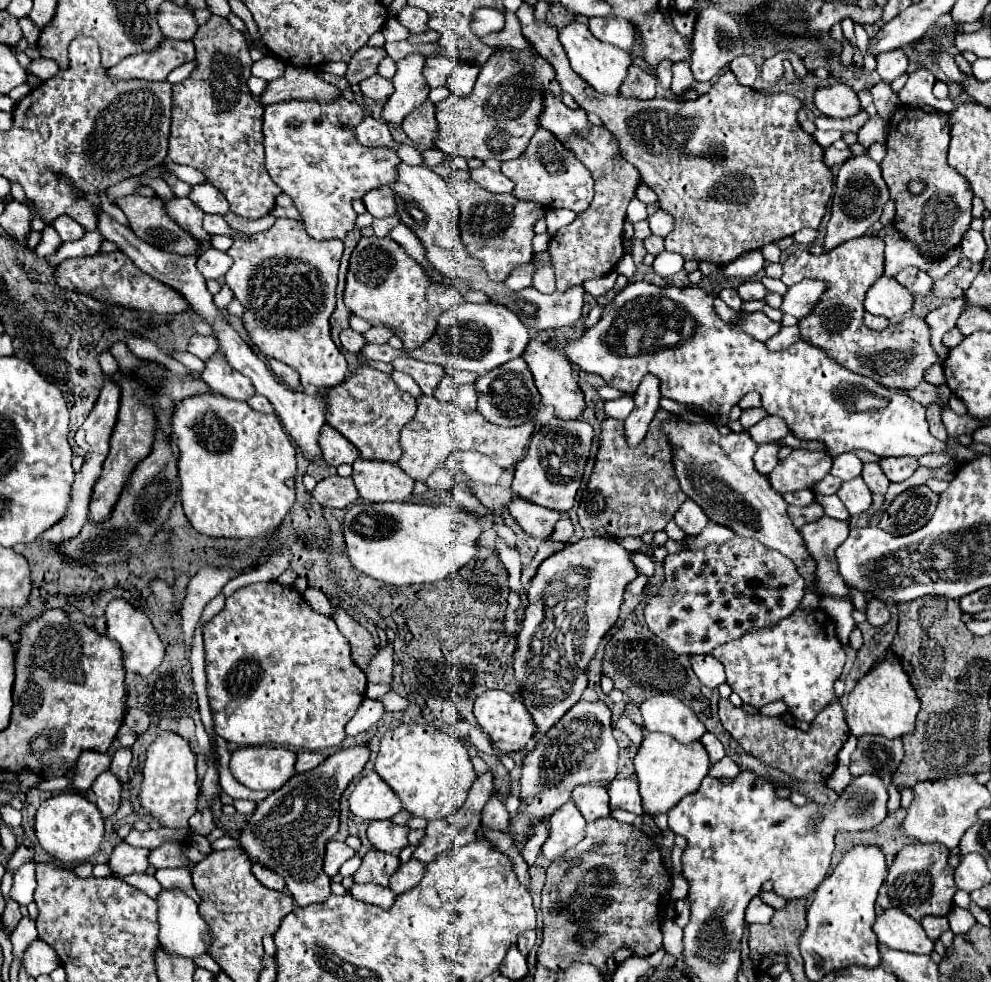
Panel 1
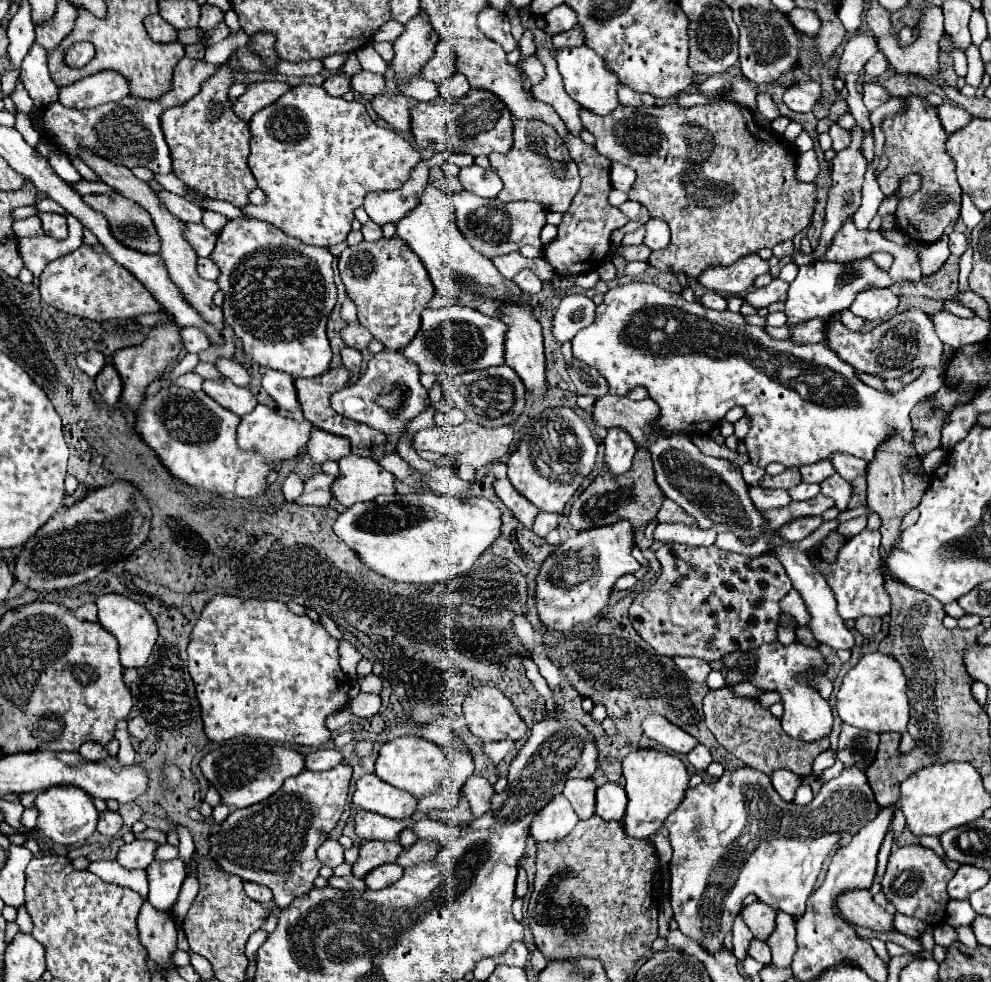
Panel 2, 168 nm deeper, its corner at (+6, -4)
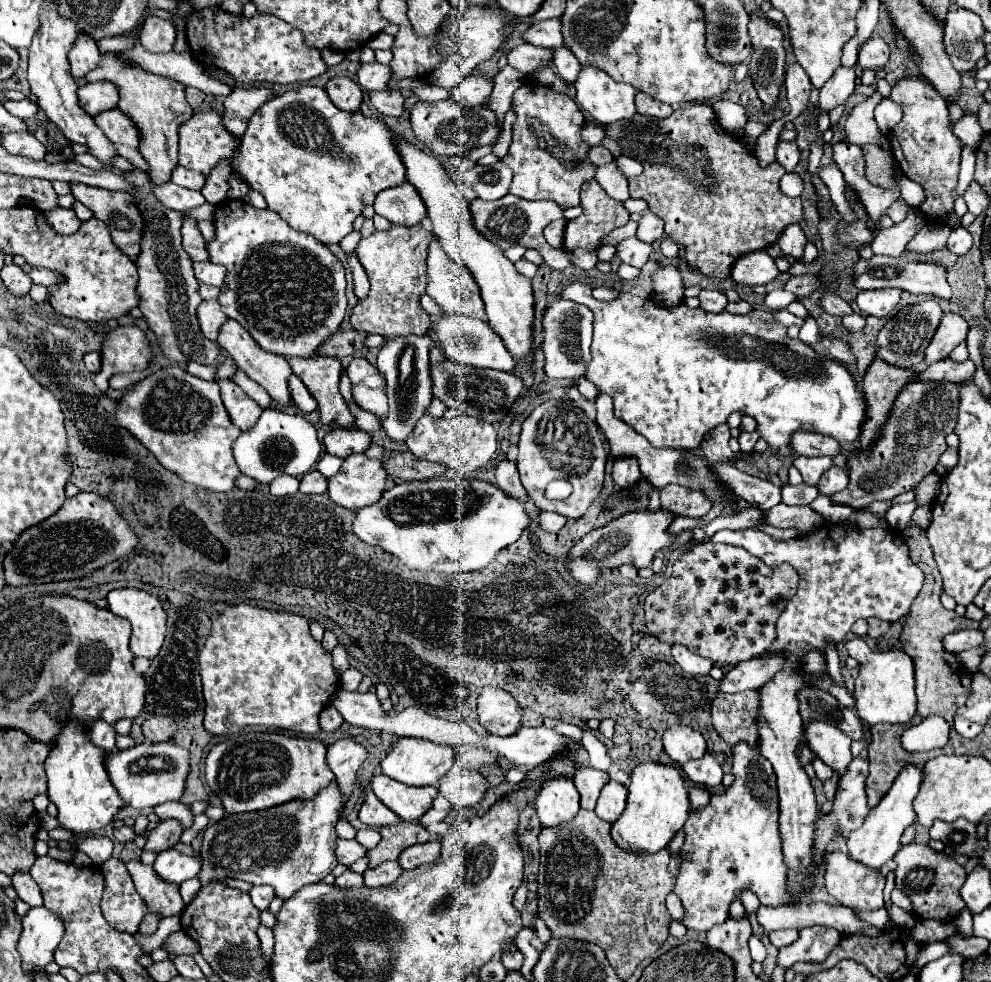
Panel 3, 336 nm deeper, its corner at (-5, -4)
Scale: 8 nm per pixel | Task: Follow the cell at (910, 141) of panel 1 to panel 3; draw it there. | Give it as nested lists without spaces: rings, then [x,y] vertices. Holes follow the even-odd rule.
[[[901,78],[893,86],[891,100],[899,102],[903,108],[901,122],[889,132],[891,154],[901,172],[909,180],[921,184],[927,192],[927,200],[919,210],[931,220],[943,220],[953,210],[955,198],[951,192],[957,186],[959,156],[963,148],[961,140],[951,132],[947,102],[923,78]]]

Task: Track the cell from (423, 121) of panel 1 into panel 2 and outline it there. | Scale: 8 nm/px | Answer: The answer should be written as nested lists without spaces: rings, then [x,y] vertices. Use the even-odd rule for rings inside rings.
[[[396,94],[396,96],[376,96],[372,102],[372,108],[380,118],[384,118],[394,130],[410,132],[412,116],[410,110],[418,104],[416,98]]]

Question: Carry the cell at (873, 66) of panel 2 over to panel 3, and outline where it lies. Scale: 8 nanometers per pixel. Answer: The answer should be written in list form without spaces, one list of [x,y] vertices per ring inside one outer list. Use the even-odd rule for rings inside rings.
[[[871,36],[861,48],[859,48],[859,66],[861,68],[881,68],[889,60],[889,46],[879,38]]]

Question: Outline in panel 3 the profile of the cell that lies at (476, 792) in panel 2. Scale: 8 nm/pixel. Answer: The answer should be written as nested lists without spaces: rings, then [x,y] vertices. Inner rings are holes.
[[[461,770],[459,774],[449,772],[439,780],[439,794],[457,808],[473,808],[485,798],[485,778],[475,770]]]

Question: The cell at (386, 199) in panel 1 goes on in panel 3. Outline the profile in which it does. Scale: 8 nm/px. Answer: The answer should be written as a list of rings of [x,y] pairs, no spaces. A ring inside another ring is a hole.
[[[409,182],[379,192],[373,208],[375,214],[387,218],[395,226],[417,226],[427,216],[421,196]]]

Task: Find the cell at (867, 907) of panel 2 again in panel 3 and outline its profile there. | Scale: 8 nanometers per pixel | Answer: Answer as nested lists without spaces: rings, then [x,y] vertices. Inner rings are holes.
[[[825,852],[823,864],[825,864],[825,888],[841,906],[859,910],[877,910],[883,906],[885,876],[881,872],[875,872],[873,868],[867,868],[857,860],[851,860],[851,856],[843,852]]]

